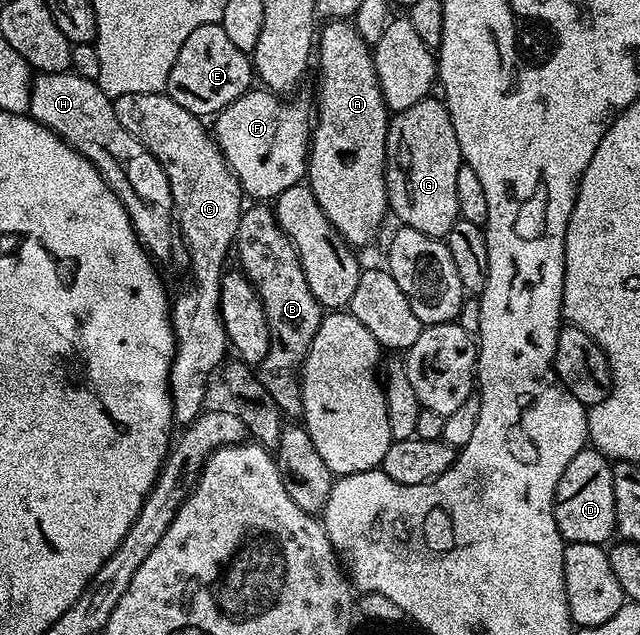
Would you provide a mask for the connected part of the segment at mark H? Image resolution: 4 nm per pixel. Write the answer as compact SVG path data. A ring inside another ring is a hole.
M37 73L32 76L29 118L51 129L68 147L74 147L107 181L127 209L137 240L162 268L184 272L189 266L189 245L181 236L177 213L173 210L171 185L163 165L115 117L113 100L108 99L96 82L72 73Z

